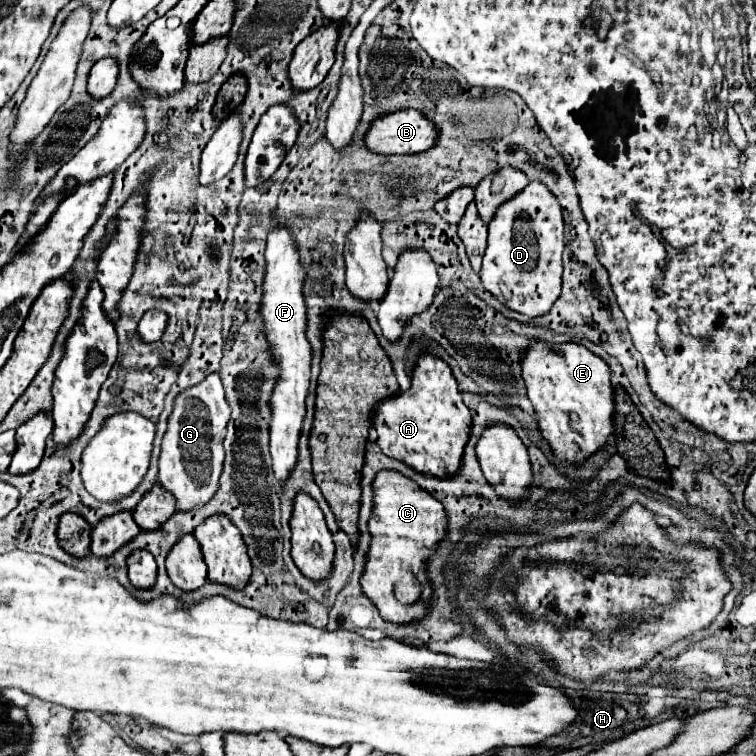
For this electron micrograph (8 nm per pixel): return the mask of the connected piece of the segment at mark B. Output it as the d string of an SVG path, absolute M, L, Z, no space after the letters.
M404 109L396 111L394 115L386 115L382 119L376 119L366 135L366 145L374 153L382 155L414 155L414 153L424 153L432 147L436 147L438 139L438 129L436 125L426 119L426 115L418 109Z

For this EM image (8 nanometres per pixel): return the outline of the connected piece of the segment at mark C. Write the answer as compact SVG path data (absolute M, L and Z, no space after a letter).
M380 471L374 479L374 511L368 527L372 543L360 581L364 595L388 623L408 625L422 621L432 603L432 585L426 579L426 563L436 551L436 545L446 539L448 531L448 517L442 503L404 475Z

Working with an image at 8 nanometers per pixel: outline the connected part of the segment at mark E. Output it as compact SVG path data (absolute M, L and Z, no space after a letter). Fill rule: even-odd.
M534 341L524 355L522 377L528 389L528 399L532 401L538 413L542 437L550 443L554 455L560 461L582 465L590 455L594 455L608 443L610 435L614 433L614 387L610 381L610 367L598 355L576 343L548 345L544 341ZM570 411L574 411L580 417L578 423L568 417Z

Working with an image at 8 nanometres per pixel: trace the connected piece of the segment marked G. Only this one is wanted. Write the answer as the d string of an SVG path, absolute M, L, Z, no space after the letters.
M216 373L200 385L182 391L176 397L174 411L168 419L168 431L162 441L158 483L176 497L176 511L190 511L206 505L218 491L224 465L224 437L230 421L230 405L224 397L222 381Z

